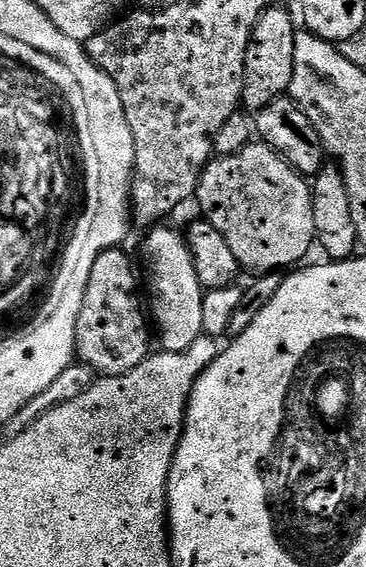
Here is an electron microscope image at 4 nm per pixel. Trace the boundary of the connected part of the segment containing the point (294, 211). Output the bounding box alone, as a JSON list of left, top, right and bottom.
[198,143,316,274]

